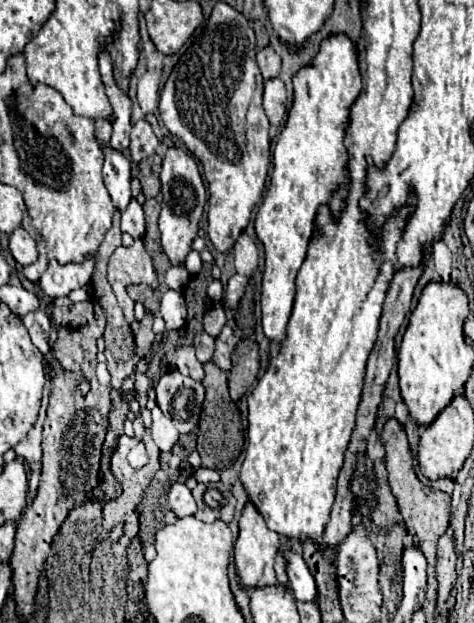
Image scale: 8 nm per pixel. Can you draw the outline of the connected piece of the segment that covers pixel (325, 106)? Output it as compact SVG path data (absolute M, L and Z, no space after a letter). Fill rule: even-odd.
M331 34L319 44L319 52L311 60L309 66L303 66L293 76L293 104L287 114L287 122L277 140L277 148L273 152L273 176L263 204L257 210L255 232L265 246L265 272L263 272L263 292L261 292L261 310L263 310L263 330L265 336L273 342L281 342L285 336L287 320L293 308L295 294L295 276L305 260L309 238L315 230L315 214L321 202L331 204L333 214L341 212L343 200L347 196L349 178L347 178L347 148L343 144L347 112L355 102L363 88L363 78L357 64L355 44L347 34Z

